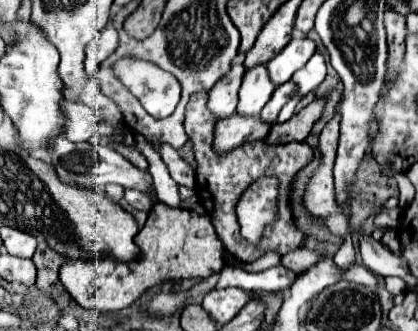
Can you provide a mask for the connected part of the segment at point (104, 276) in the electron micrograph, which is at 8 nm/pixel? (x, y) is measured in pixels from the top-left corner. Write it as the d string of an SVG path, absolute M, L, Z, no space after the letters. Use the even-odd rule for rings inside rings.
M161 201L151 209L145 227L137 233L137 245L141 249L141 259L137 263L121 263L113 257L93 261L67 259L61 267L61 283L81 307L105 313L133 305L143 291L163 281L191 277L205 279L225 267L223 243L215 233L211 215L169 207Z

